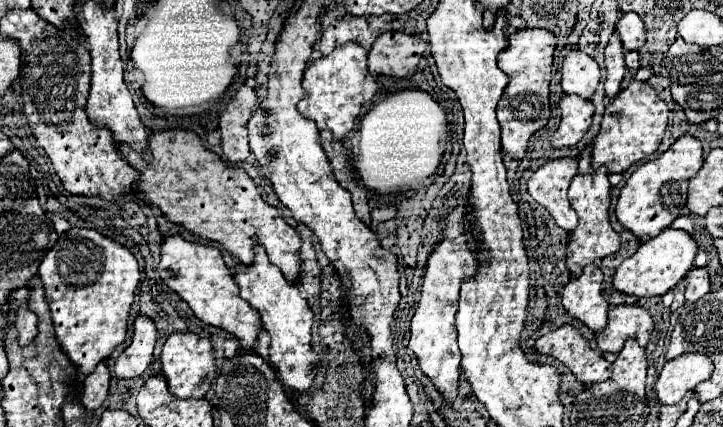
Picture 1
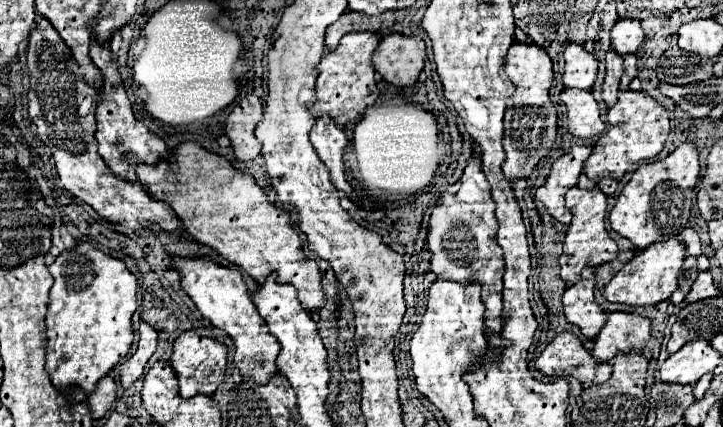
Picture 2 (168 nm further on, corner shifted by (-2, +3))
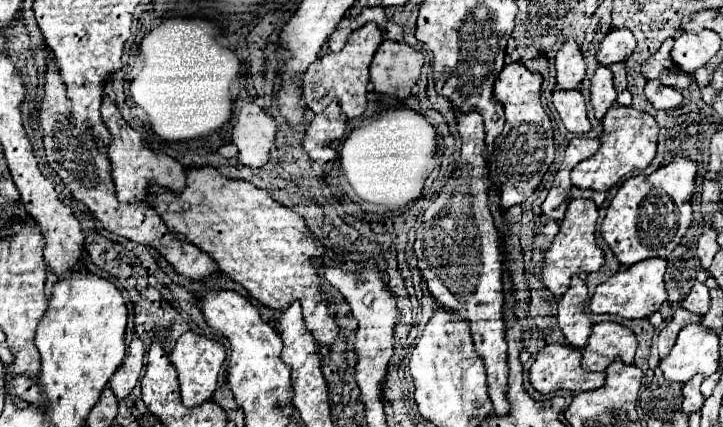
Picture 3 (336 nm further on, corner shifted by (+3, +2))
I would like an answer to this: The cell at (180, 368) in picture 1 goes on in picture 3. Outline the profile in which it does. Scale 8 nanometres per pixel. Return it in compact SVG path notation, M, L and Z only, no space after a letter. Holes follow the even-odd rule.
M184 332L172 354L170 354L170 362L174 364L176 372L178 372L178 380L180 380L180 394L182 394L182 404L186 408L190 406L198 406L206 400L212 398L214 390L216 390L216 380L218 380L218 372L220 372L220 366L226 358L226 348L222 342L218 340L210 340L206 336L200 336L200 334L194 334L194 332Z

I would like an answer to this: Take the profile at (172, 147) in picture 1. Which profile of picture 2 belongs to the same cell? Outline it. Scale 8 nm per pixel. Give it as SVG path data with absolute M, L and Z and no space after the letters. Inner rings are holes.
M191 141L177 147L175 161L179 167L175 175L171 175L169 163L165 161L153 167L137 167L137 177L153 199L165 201L199 243L215 249L229 263L241 267L259 285L275 273L277 283L297 287L299 301L307 313L325 307L327 299L321 291L321 271L315 261L303 255L301 237L293 229L289 213L269 203L267 195L249 173L241 173L225 157L213 155Z

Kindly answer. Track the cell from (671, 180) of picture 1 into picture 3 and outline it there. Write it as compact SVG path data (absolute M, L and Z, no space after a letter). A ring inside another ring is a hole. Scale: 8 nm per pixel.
M676 156L656 172L632 176L620 186L606 208L606 218L602 222L602 238L614 250L620 264L630 266L644 258L666 258L672 254L692 222L690 198L694 194L694 178L696 164L690 158Z

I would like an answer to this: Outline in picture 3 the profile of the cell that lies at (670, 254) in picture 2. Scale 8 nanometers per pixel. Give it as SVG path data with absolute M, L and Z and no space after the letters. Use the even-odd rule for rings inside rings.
M646 258L628 266L626 270L618 270L596 288L594 296L590 298L590 310L594 314L618 314L622 318L648 318L666 302L664 272L666 258Z

